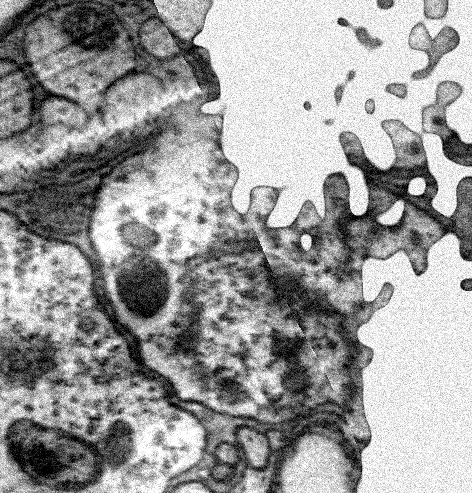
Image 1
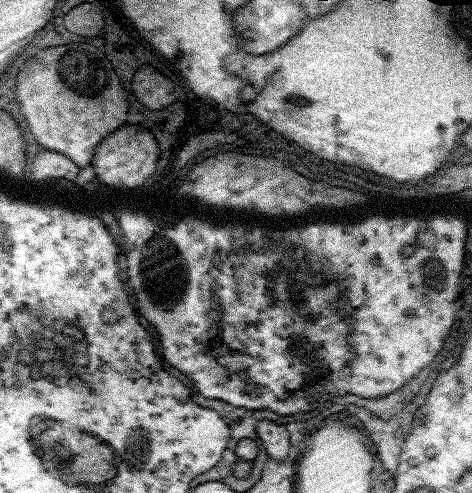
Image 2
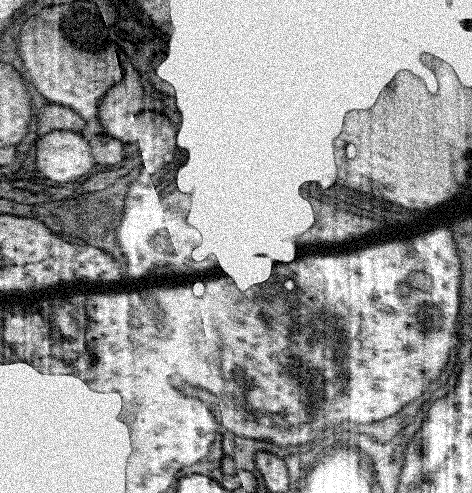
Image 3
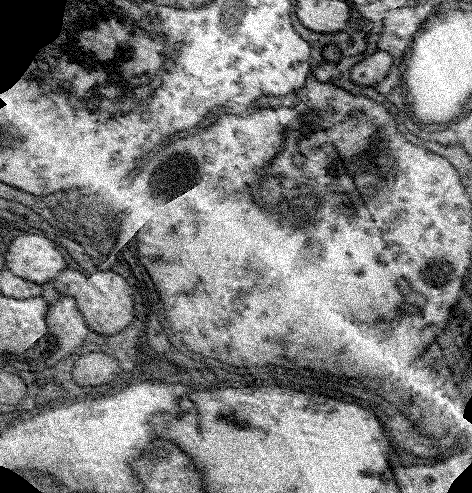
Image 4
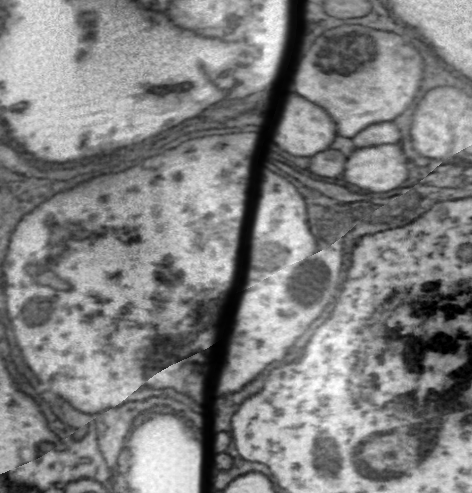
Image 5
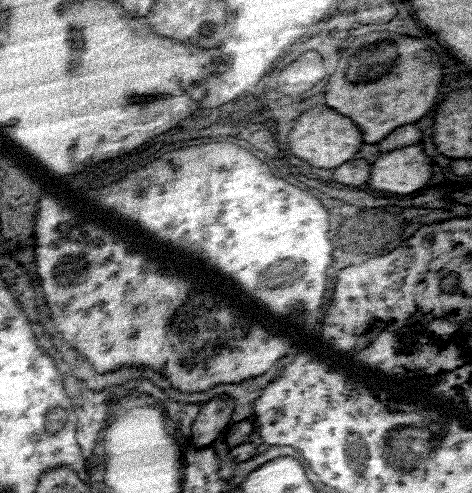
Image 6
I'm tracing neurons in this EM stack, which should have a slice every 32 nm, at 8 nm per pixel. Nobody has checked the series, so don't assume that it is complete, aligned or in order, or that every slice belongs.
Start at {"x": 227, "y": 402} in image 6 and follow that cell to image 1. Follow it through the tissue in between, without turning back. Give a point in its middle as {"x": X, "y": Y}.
{"x": 255, "y": 446}

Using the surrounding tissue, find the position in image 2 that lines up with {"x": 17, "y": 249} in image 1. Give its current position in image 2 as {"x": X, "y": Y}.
{"x": 39, "y": 225}

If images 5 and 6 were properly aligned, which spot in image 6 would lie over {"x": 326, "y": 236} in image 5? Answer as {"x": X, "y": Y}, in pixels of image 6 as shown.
{"x": 349, "y": 245}

